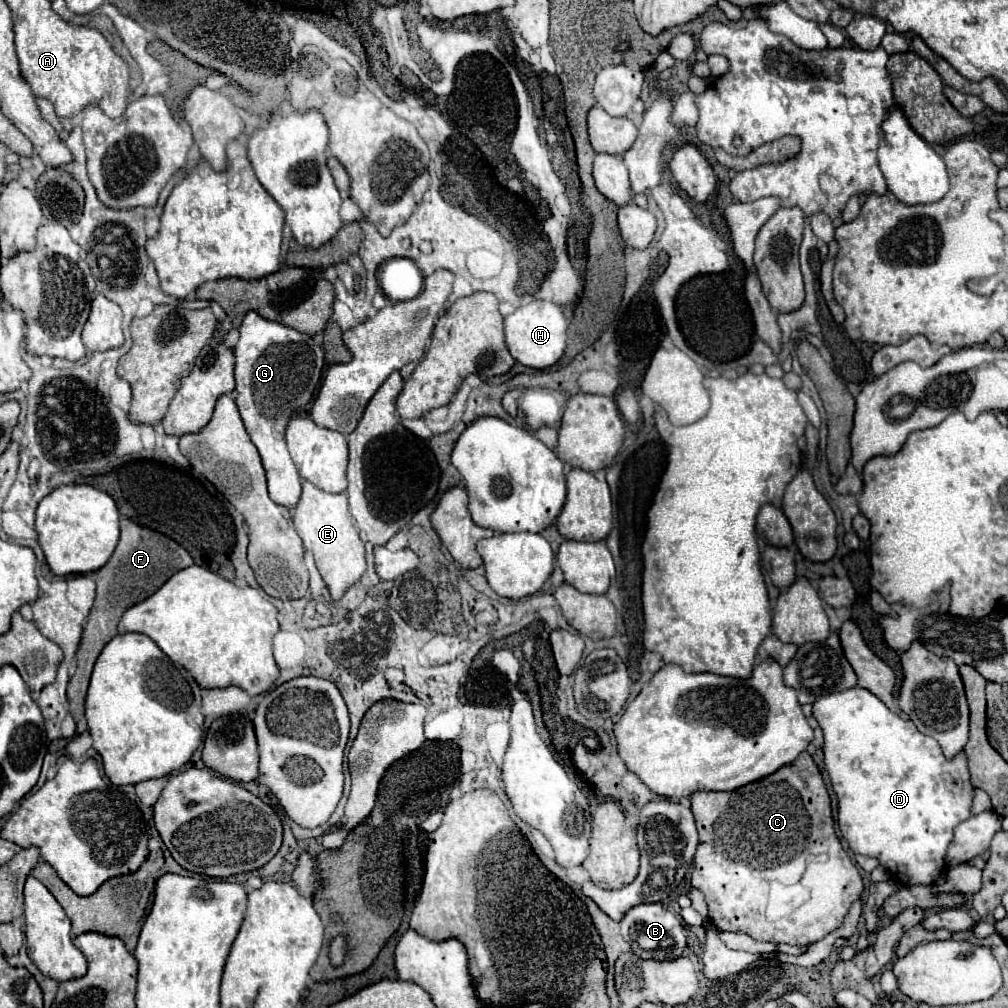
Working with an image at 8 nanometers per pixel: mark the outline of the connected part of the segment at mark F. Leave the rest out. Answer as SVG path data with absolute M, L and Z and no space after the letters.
M128 517L120 519L120 531L122 533L120 533L120 541L116 545L114 555L108 559L108 563L104 567L100 567L98 571L94 571L90 575L96 583L96 599L94 599L90 617L84 625L82 641L80 641L80 647L76 653L78 667L68 683L68 703L70 703L70 713L76 721L78 733L84 733L88 729L86 719L84 719L84 699L86 699L86 689L88 689L92 667L94 667L102 647L118 633L116 625L118 625L122 613L126 609L130 609L132 605L148 599L152 593L156 593L176 571L194 565L194 559L176 541L168 539L162 533L156 533L152 529L136 525Z

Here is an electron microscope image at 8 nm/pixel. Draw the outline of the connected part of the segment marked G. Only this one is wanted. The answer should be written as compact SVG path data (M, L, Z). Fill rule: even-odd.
M248 311L240 325L240 341L234 347L236 357L236 405L244 427L256 445L268 479L270 499L282 507L296 507L300 501L300 475L290 459L284 431L292 415L308 405L320 385L324 353L310 335L298 333L276 321L262 319Z

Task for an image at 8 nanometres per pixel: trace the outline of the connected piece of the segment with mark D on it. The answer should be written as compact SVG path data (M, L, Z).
M852 687L840 693L830 693L826 697L820 697L818 701L814 701L812 713L818 721L818 725L822 729L824 743L822 752L824 755L824 765L826 771L830 775L832 781L832 789L838 797L838 823L840 823L840 831L842 837L848 841L848 847L854 853L860 855L868 855L868 857L876 857L880 861L882 867L886 867L890 871L890 875L902 883L902 885L932 885L936 881L938 875L942 875L946 871L946 849L954 839L954 827L962 821L966 821L972 815L972 797L974 797L974 787L970 783L970 771L968 771L968 759L966 753L960 751L958 755L954 755L952 759L946 759L938 741L930 735L924 735L916 729L916 725L910 719L902 719L900 715L896 715L894 711L890 711L872 691L864 689L864 687Z

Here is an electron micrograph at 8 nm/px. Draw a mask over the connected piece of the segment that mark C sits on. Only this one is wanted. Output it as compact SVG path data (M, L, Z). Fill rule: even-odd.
M808 751L750 785L734 791L696 791L690 795L690 801L700 833L692 887L704 893L708 917L716 929L746 933L756 941L812 945L838 929L850 905L860 899L862 877L836 837L830 795Z

